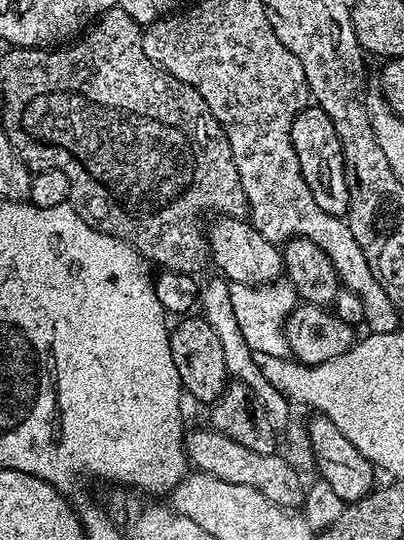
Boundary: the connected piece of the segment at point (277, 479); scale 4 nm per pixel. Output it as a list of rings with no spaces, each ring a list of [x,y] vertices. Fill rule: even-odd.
[[[197,428],[190,436],[188,433],[184,437],[188,463],[196,471],[221,478],[223,482],[239,482],[239,486],[251,486],[281,508],[293,510],[298,507],[297,503],[305,500],[298,477],[285,461],[284,455],[255,454],[255,450],[247,450],[247,446],[239,446],[239,442],[231,442],[231,438],[227,438],[222,432],[206,428]]]

